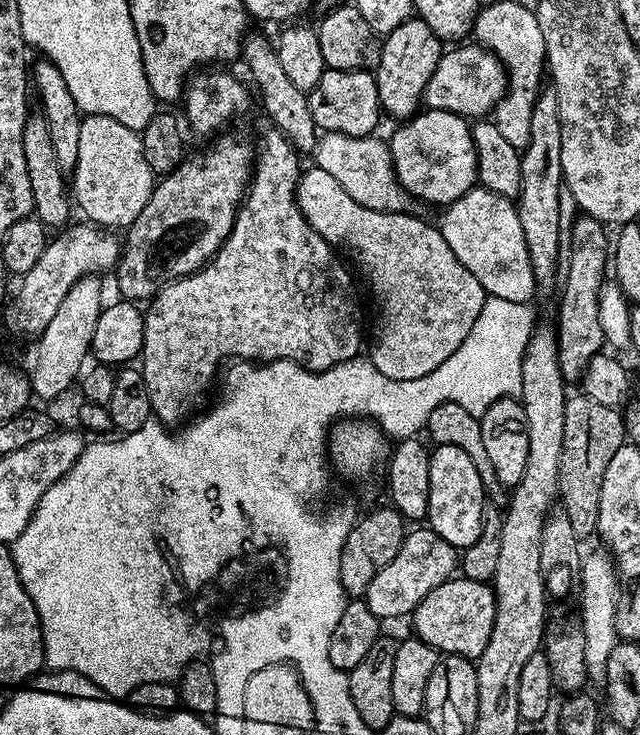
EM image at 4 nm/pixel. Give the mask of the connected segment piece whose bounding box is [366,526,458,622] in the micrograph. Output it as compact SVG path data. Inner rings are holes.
M416 526L416 528L405 535L402 546L398 550L398 554L394 558L394 562L390 562L382 570L378 570L378 574L374 574L374 578L370 582L366 593L366 603L370 614L374 614L376 619L381 622L392 620L395 616L407 617L415 612L416 608L426 598L426 594L430 594L437 586L443 584L445 580L453 575L452 567L457 567L458 552L451 544L446 543L438 533L432 531L428 526Z

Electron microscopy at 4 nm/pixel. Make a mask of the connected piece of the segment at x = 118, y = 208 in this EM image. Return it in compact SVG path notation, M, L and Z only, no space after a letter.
M85 115L80 122L76 166L70 173L70 192L74 197L75 207L77 204L89 216L85 217L101 229L126 230L132 225L134 218L142 214L142 206L146 206L153 187L154 177L150 166L146 166L146 154L142 150L139 135L109 116Z

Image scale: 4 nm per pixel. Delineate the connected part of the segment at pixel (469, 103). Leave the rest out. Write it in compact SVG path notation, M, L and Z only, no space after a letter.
M475 42L463 44L449 47L452 49L449 52L447 49L441 55L438 66L434 66L434 74L430 74L430 82L426 82L426 90L422 97L422 104L425 109L446 110L447 112L453 112L465 118L484 118L491 113L492 109L495 108L503 96L504 90L507 87L506 73L500 59L493 52L489 52L488 49L480 47Z

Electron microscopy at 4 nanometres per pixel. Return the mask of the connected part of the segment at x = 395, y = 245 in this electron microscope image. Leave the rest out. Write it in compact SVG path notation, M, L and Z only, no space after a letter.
M315 166L309 168L309 172L308 169L301 171L300 181L296 183L296 201L304 210L306 222L333 249L345 248L352 255L355 271L364 275L369 290L376 295L376 329L372 332L376 341L370 353L372 365L376 371L396 380L422 378L430 374L430 370L438 370L438 366L462 346L466 334L470 334L470 326L479 321L486 299L482 282L454 258L454 250L446 246L446 238L442 238L435 223L427 224L408 212L375 212L363 208L338 186L332 175L326 174L326 170Z

